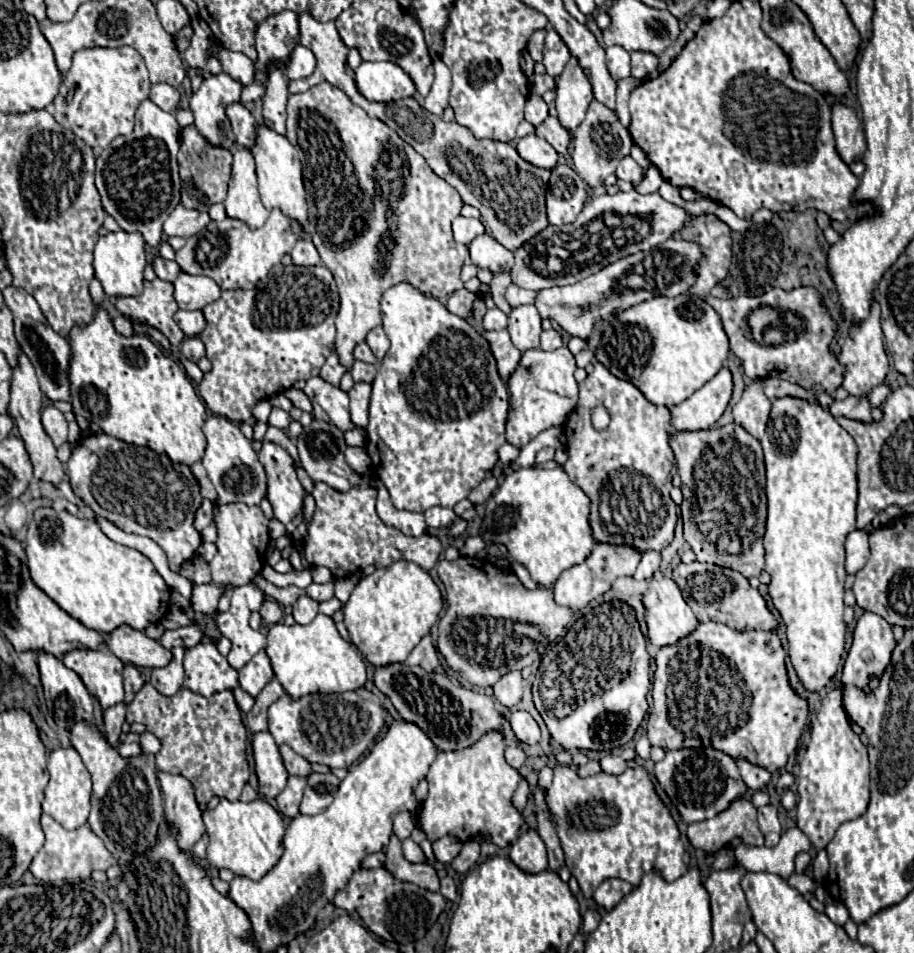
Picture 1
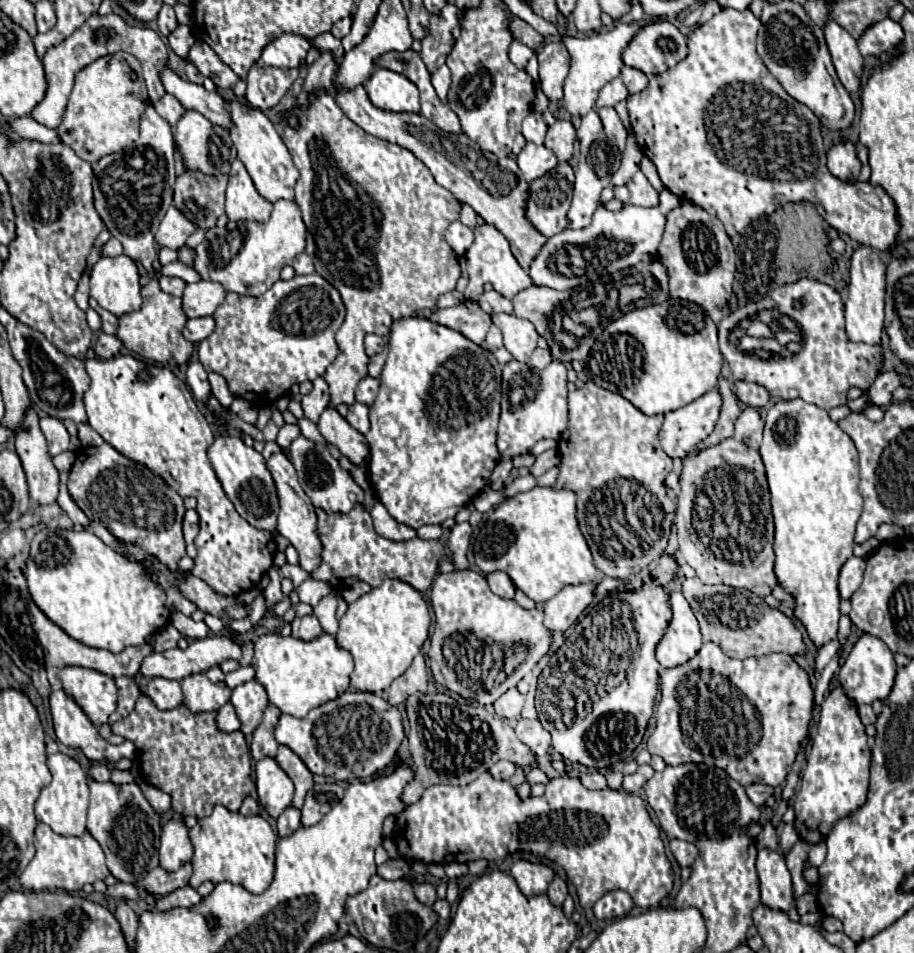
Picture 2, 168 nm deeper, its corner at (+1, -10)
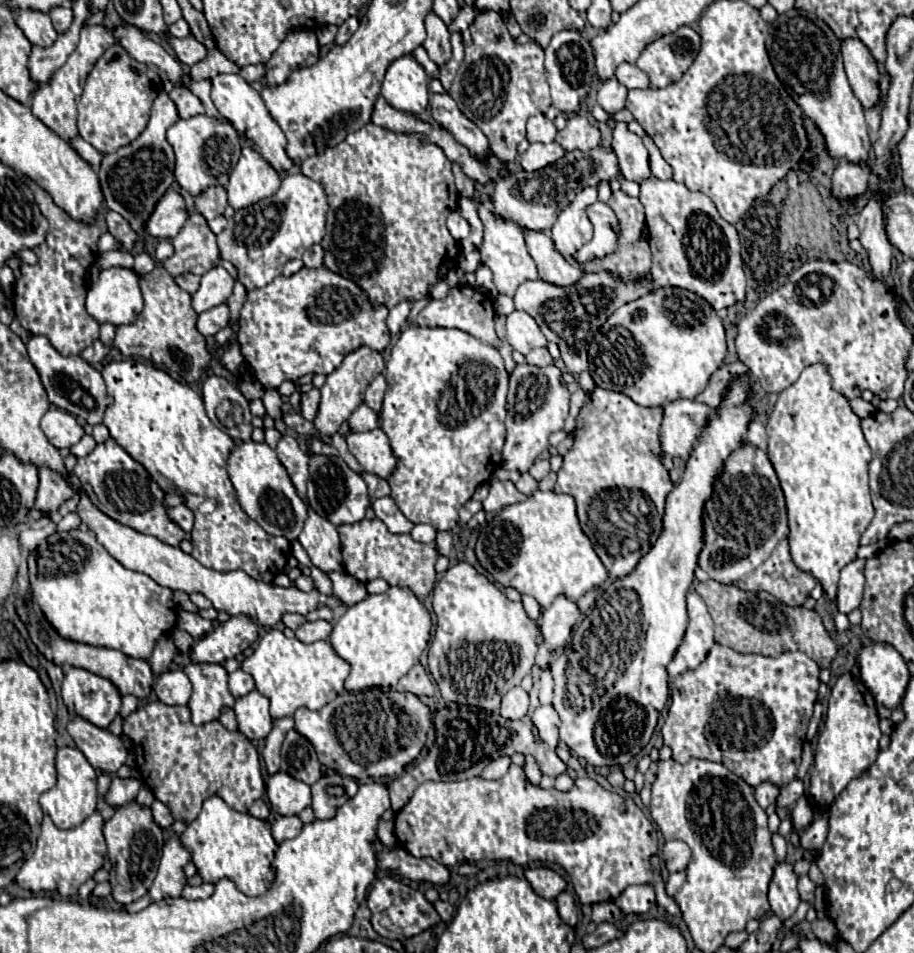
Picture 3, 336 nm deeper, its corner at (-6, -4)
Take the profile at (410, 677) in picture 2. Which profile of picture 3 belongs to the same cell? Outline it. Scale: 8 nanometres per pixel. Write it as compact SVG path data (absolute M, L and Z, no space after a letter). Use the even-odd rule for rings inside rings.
M417 662L397 684L399 692L411 692L415 696L433 696L435 684L431 676L425 672L425 668Z

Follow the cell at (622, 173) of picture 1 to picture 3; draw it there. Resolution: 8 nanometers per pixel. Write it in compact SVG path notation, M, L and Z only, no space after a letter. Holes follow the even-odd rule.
M649 176L641 182L639 200L645 206L649 246L653 252L651 276L657 286L677 286L695 292L715 310L745 302L745 272L739 254L739 234L727 220L721 218L715 204L705 194L691 192L685 184L675 180L663 182ZM707 226L709 236L705 236Z

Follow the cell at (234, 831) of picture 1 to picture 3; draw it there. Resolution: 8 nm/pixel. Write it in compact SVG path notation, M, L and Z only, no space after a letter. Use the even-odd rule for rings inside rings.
M219 796L205 800L201 814L181 834L181 842L191 850L191 860L203 882L215 884L221 878L231 878L241 892L259 896L265 894L275 880L273 858L277 852L277 842L271 836L269 822L229 808Z

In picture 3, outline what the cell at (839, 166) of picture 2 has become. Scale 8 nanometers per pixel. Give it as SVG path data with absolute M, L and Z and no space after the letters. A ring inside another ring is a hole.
M843 162L835 168L833 174L833 194L839 200L847 200L849 196L859 196L869 188L869 170L863 164Z

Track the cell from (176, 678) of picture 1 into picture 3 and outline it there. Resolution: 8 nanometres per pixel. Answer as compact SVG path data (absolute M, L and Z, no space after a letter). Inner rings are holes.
M183 670L163 672L155 680L153 690L163 704L187 704L191 698L191 682Z

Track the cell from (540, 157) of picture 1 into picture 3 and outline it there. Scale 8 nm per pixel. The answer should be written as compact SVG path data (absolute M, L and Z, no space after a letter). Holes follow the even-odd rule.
M535 142L527 148L527 152L521 154L521 166L525 172L535 172L535 170L545 168L547 164L553 164L563 154L565 150L557 142L549 142L549 144Z

